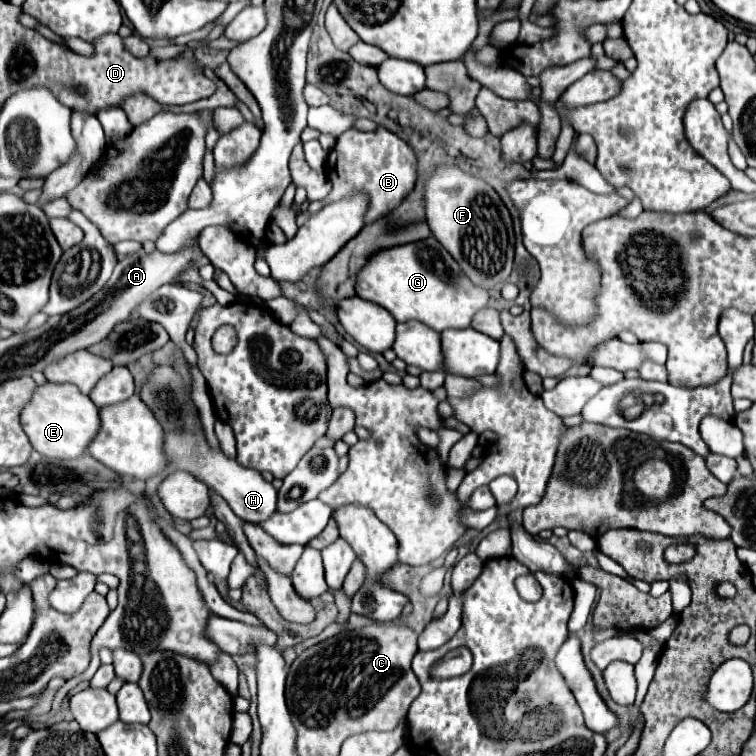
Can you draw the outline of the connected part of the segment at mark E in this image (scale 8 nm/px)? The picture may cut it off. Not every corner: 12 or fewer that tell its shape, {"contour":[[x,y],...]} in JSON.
{"contour":[[46,383],[20,421],[50,459],[82,457],[98,407],[76,385]]}

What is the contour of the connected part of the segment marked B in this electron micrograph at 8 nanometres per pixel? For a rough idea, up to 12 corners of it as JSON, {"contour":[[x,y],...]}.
{"contour":[[384,127],[348,129],[328,155],[332,191],[308,213],[354,191],[370,195],[366,223],[416,183],[412,147]]}

